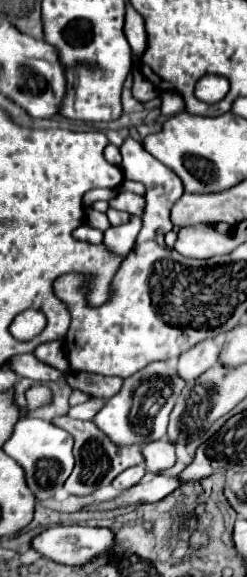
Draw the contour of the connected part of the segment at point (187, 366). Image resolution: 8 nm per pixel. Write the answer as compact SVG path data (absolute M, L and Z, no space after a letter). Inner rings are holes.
M203 339L195 347L191 347L187 353L179 357L177 371L185 381L197 379L197 375L205 373L209 367L219 363L219 343L215 339Z

